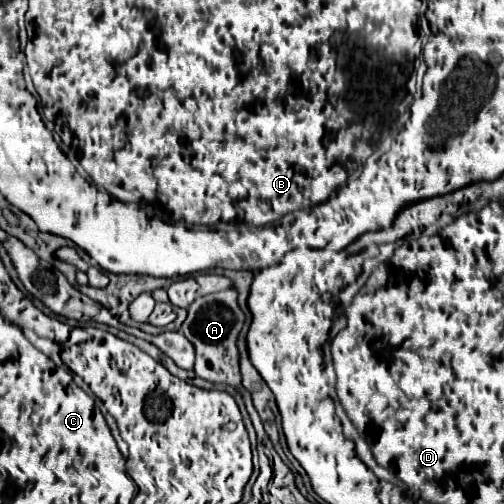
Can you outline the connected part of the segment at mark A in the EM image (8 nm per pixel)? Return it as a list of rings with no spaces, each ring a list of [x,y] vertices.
[[[222,290],[216,294],[208,294],[190,304],[188,316],[182,322],[180,332],[192,342],[192,346],[196,350],[194,372],[200,378],[204,378],[212,384],[226,384],[226,386],[234,386],[236,390],[244,390],[242,376],[240,376],[240,352],[236,346],[244,320],[246,320],[246,316],[238,306],[236,290]]]

